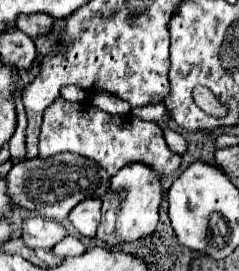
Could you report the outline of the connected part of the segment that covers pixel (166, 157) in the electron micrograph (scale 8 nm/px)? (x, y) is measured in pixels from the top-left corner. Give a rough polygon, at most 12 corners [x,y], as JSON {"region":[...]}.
{"region":[[57,98],[44,111],[38,156],[81,154],[109,176],[143,162],[175,174],[163,130]]}

